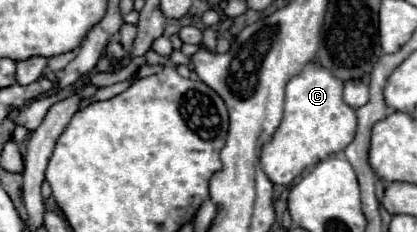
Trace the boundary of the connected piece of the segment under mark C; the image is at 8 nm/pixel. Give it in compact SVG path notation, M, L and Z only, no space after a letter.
M308 62L300 74L288 80L282 122L272 134L272 138L262 146L262 154L260 154L262 168L274 184L290 186L304 168L316 164L318 160L324 160L330 154L340 154L352 142L356 132L356 110L342 100L342 86L344 86L342 80L336 78L328 68L320 66L318 62Z

